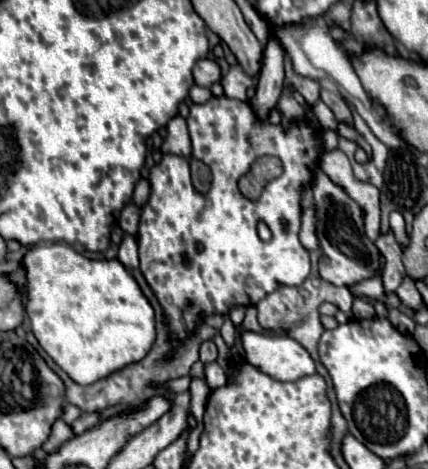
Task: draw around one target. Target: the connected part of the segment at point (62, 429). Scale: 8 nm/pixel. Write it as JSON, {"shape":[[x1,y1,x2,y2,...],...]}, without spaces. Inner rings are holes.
{"shape":[[60,419,60,421,56,421,56,423,54,423,54,427,52,427,52,435,50,435,50,439,44,443,44,447,42,447,42,449,44,449,46,453,58,451,58,449,60,449,60,445,62,445,64,441,72,439,72,437,74,437,72,427]]}

